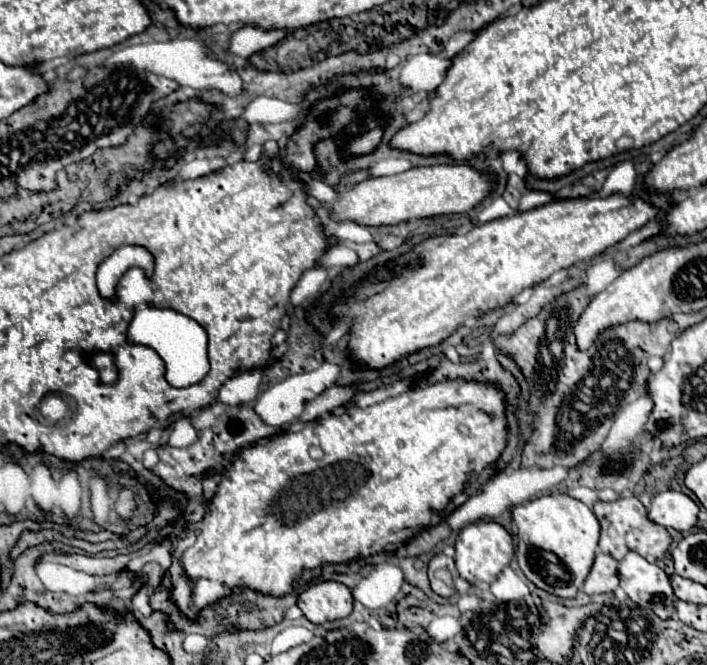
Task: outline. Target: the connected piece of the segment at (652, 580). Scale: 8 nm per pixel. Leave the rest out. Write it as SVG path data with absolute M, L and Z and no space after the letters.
M628 553L618 567L620 587L642 609L652 609L660 619L676 619L674 591L666 571L648 563L638 553Z

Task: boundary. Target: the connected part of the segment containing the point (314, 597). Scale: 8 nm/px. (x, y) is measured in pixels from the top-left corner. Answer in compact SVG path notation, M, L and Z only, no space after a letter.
M336 581L312 585L298 597L298 607L312 623L326 623L348 617L352 613L354 597L350 589Z

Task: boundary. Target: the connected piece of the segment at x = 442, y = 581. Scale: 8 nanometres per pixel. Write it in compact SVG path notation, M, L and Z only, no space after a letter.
M444 553L434 555L430 565L428 565L428 579L430 579L430 587L436 595L440 597L452 597L456 593L454 589L454 575L456 567L454 567L454 559L446 557Z

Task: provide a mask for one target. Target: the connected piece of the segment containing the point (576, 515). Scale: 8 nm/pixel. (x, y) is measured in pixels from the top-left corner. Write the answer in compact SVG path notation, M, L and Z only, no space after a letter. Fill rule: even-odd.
M566 493L542 495L524 505L516 505L512 519L518 525L518 565L522 573L542 591L562 599L574 599L582 589L586 575L594 563L600 523L590 507L582 501L572 499ZM548 561L548 563L546 563ZM550 561L562 561L552 563Z

